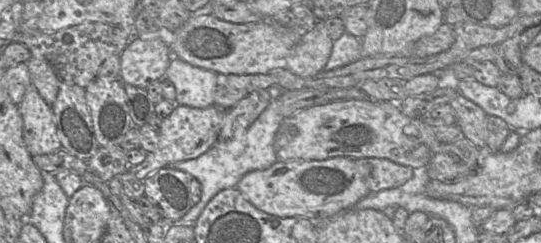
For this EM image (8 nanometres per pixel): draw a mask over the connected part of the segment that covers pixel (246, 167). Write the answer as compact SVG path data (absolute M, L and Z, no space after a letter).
M273 99L263 113L239 136L227 141L217 142L210 150L202 155L186 160L172 163L167 166L192 175L201 184L201 197L189 212L180 220L174 222L161 219L165 226L191 225L202 213L207 203L220 191L236 188L238 182L244 175L255 170L265 170L278 161L274 150L274 139L279 126L285 117L279 113L279 101Z

